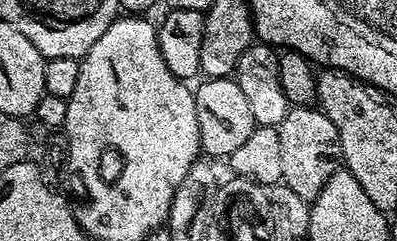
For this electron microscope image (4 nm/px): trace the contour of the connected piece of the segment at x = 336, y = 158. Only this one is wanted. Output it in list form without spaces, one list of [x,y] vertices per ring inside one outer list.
[[[313,105],[307,107],[290,106],[287,117],[283,117],[283,121],[276,129],[279,133],[279,146],[281,146],[283,160],[281,183],[289,186],[292,192],[297,193],[299,197],[308,201],[315,200],[319,197],[323,187],[327,185],[327,181],[330,181],[332,175],[342,166],[339,129],[335,129],[335,125],[331,125],[331,117],[327,117],[324,111]]]

